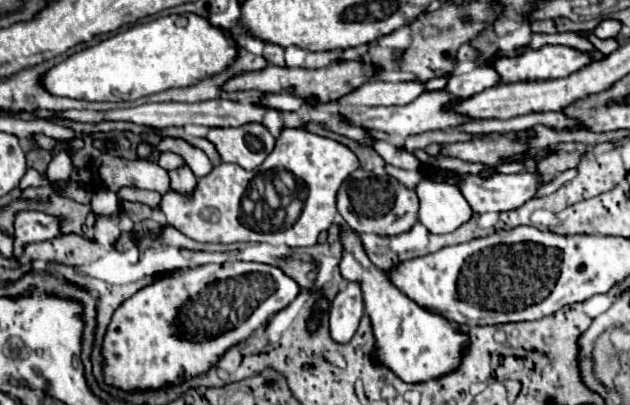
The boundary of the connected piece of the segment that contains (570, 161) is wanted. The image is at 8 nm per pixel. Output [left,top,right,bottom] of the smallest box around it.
[536,144,584,176]

